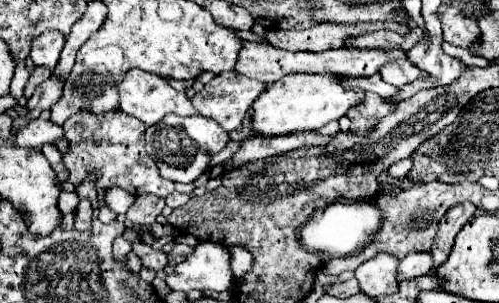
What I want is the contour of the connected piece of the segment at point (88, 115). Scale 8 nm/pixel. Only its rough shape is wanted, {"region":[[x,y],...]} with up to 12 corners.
{"region":[[80,110],[62,128],[68,180],[166,198],[174,182],[144,150],[144,122],[122,110]]}

